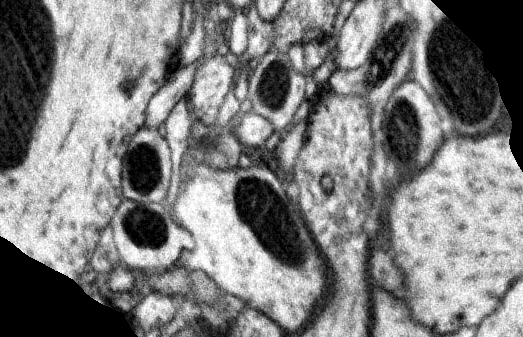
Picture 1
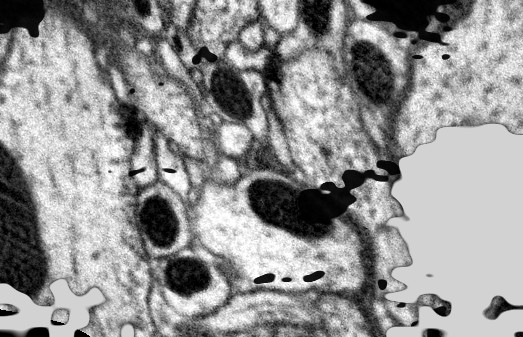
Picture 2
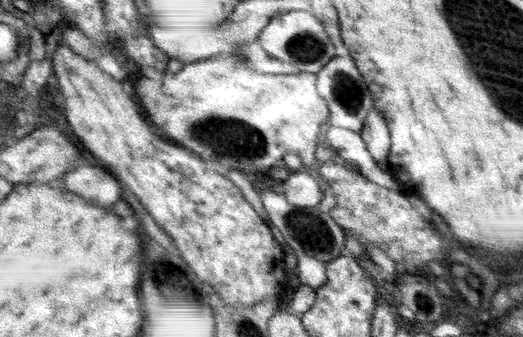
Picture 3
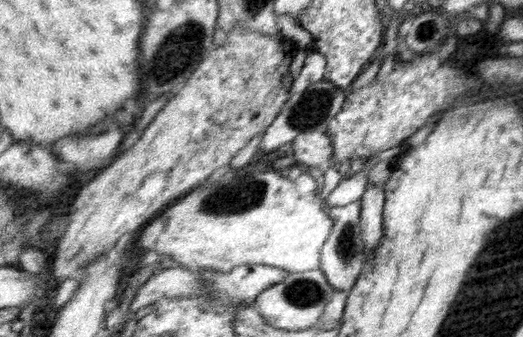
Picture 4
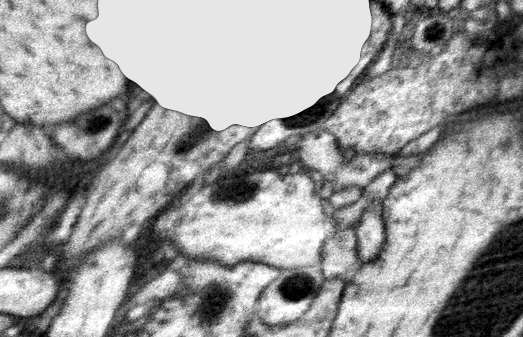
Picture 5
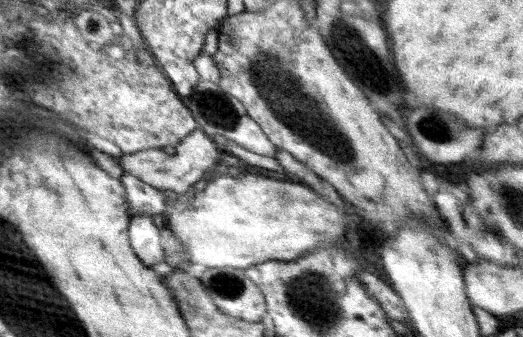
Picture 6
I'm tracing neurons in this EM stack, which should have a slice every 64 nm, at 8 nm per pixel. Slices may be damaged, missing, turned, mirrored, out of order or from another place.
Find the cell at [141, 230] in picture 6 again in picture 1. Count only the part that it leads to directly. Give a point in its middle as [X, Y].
[174, 90]

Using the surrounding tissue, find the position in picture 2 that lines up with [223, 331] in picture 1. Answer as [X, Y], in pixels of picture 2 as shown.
[305, 331]

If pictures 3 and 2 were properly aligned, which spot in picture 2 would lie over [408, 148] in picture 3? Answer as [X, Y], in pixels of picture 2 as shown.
[114, 150]

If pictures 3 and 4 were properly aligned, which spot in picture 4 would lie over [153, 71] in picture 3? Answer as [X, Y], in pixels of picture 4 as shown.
[148, 263]

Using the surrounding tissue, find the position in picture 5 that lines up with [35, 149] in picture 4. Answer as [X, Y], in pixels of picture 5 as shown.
[39, 139]

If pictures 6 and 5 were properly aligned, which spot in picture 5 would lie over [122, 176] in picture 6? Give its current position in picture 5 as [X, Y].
[398, 177]

